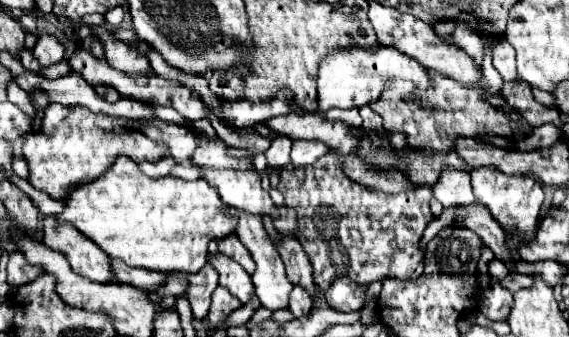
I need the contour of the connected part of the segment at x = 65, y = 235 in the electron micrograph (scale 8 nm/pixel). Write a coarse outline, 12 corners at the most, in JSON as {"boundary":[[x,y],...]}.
{"boundary":[[45,217],[43,243],[65,253],[71,269],[111,283],[107,253],[71,225]]}

